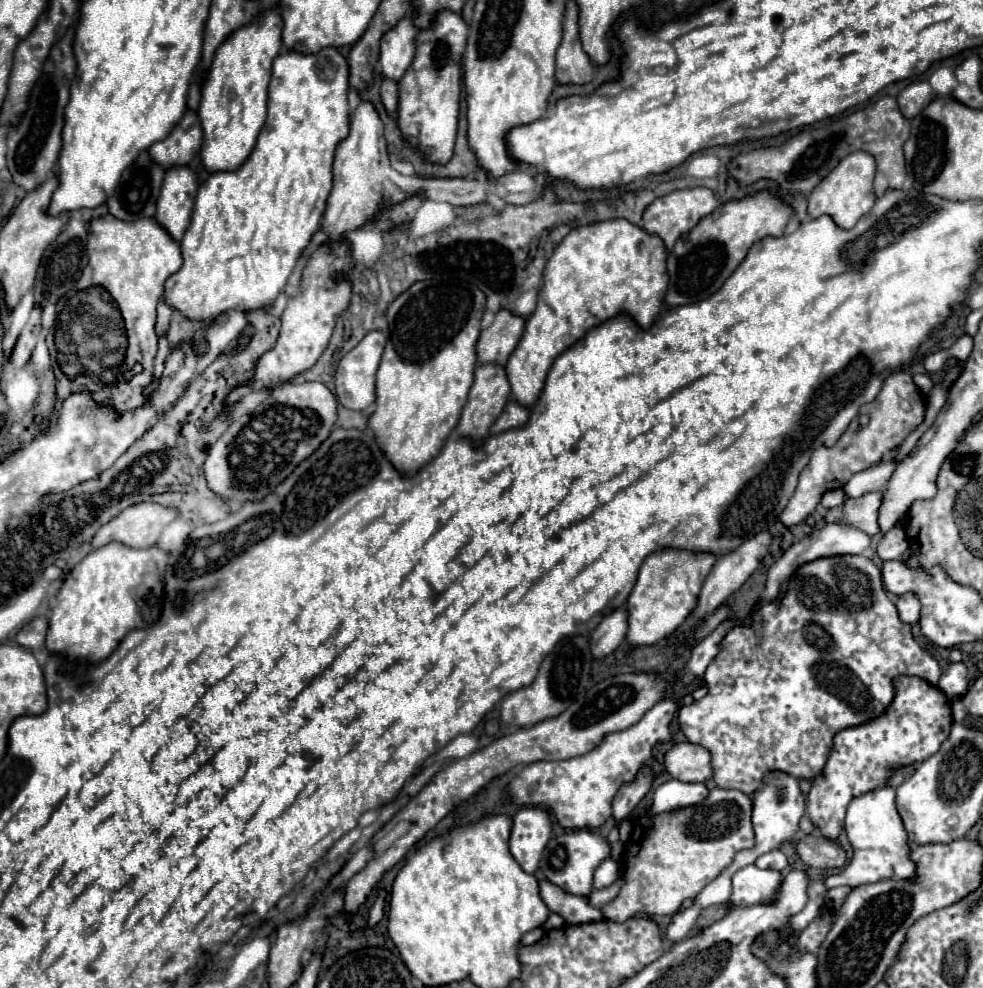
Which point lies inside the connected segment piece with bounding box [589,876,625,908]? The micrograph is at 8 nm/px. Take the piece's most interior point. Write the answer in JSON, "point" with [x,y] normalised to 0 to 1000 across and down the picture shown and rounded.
{"point":[609,909]}

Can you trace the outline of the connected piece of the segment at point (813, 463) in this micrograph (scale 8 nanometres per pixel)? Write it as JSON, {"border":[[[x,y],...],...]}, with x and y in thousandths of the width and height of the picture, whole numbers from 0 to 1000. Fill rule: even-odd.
{"border":[[[908,377],[906,381],[900,383],[898,393],[892,399],[892,403],[888,407],[876,411],[876,419],[884,419],[886,425],[882,431],[874,431],[874,425],[868,423],[866,429],[862,431],[862,435],[856,439],[856,443],[847,451],[833,451],[827,457],[823,470],[813,480],[813,490],[809,494],[809,500],[805,502],[801,514],[795,520],[795,528],[800,533],[817,528],[829,516],[829,512],[833,510],[833,506],[839,498],[858,494],[868,480],[888,472],[890,468],[896,468],[902,457],[913,453],[923,443],[923,439],[939,427],[941,407],[939,407],[935,393],[931,391],[927,379]]]}

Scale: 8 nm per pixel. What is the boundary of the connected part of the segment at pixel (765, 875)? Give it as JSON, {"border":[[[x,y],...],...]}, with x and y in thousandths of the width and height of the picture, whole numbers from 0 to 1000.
{"border":[[[768,874],[758,877],[746,885],[744,917],[764,917],[782,913],[795,893],[795,885],[788,881],[774,881]]]}

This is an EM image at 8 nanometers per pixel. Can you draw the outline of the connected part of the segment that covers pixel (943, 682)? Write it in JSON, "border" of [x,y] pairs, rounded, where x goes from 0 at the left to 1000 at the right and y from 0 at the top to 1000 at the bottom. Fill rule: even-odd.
{"border":[[[980,670],[967,672],[955,688],[955,696],[965,704],[965,709],[976,709],[984,700],[984,676]]]}

